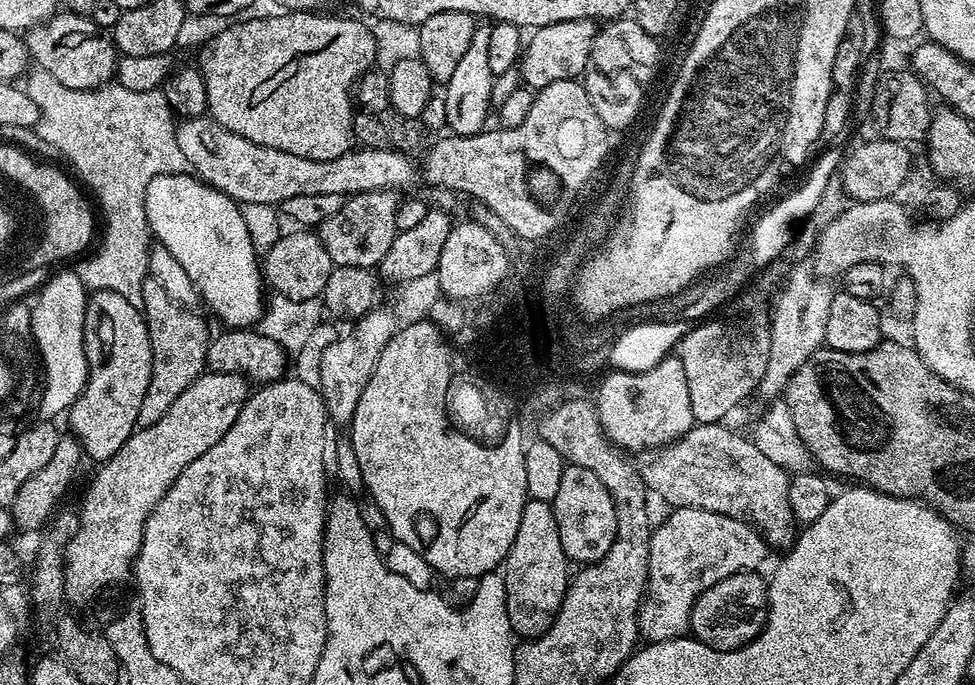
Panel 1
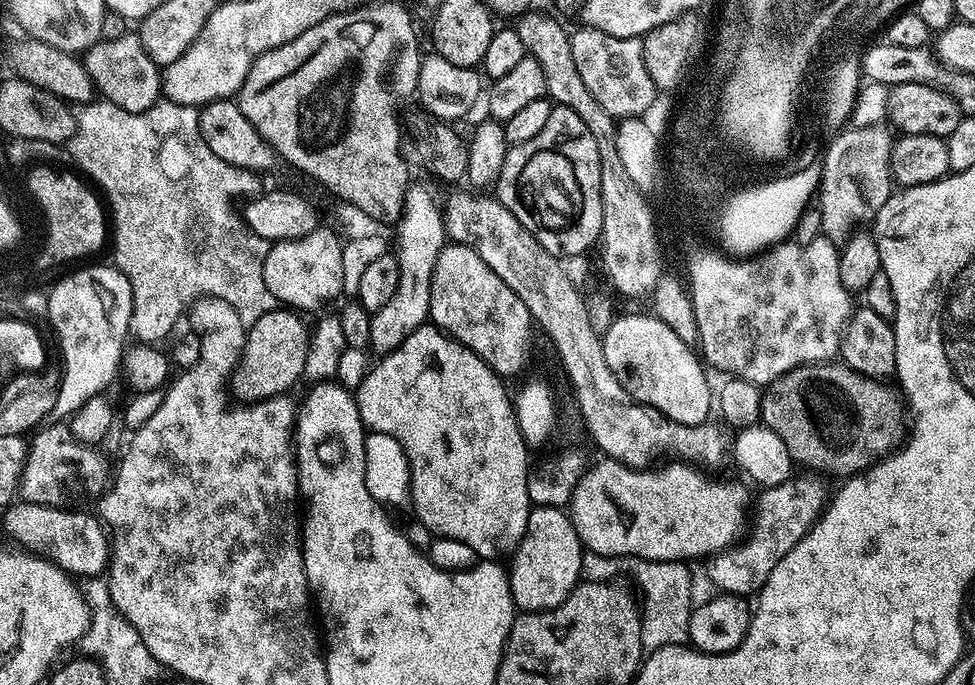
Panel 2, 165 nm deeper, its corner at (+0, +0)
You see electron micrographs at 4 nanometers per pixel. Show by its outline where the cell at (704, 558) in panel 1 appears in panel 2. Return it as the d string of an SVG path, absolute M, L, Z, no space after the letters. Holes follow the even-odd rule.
M812 474L797 475L780 485L765 487L761 496L754 500L756 521L752 524L752 533L745 544L733 543L723 551L715 553L707 561L708 576L725 593L732 593L745 598L759 593L764 587L766 578L770 578L770 570L778 566L786 554L790 554L797 542L808 533L809 528L820 519L825 507L823 479Z

